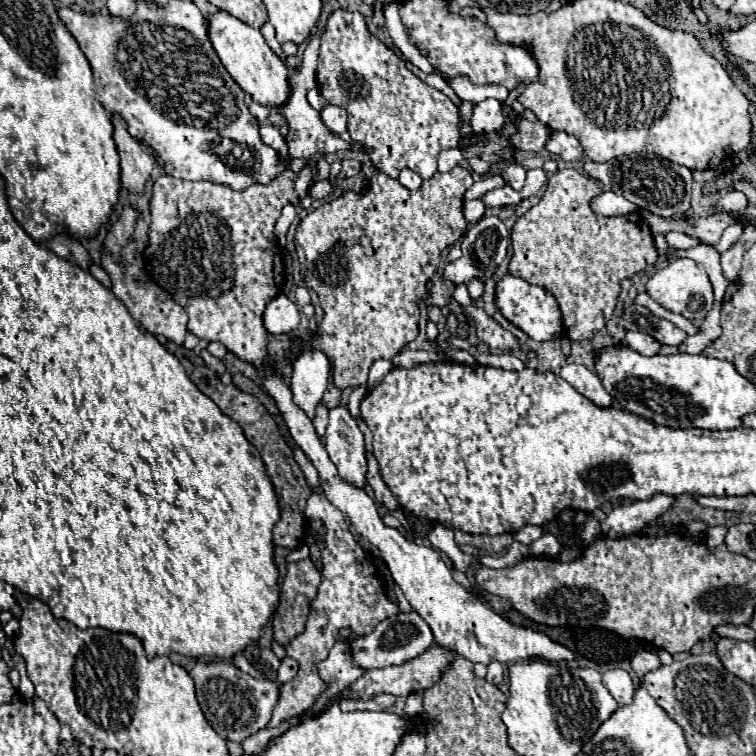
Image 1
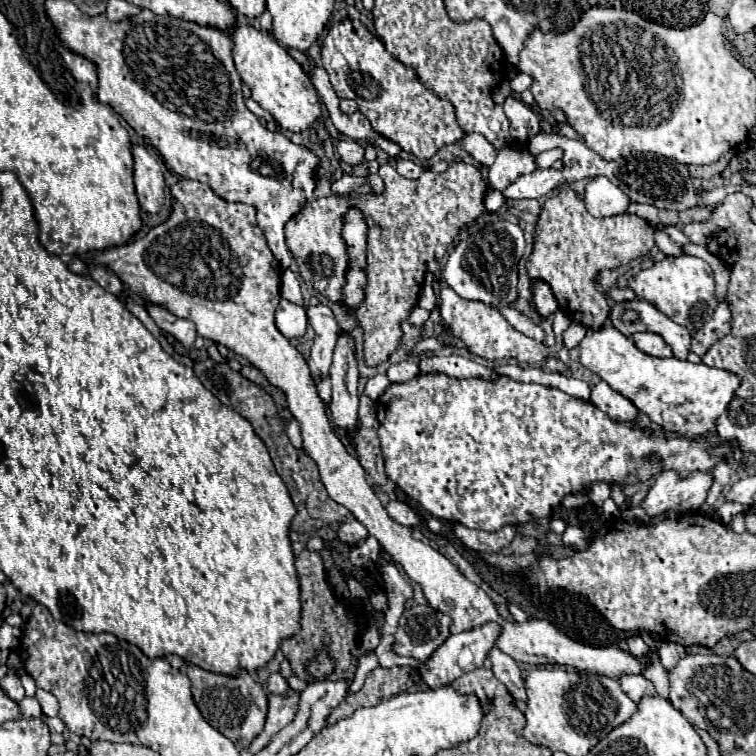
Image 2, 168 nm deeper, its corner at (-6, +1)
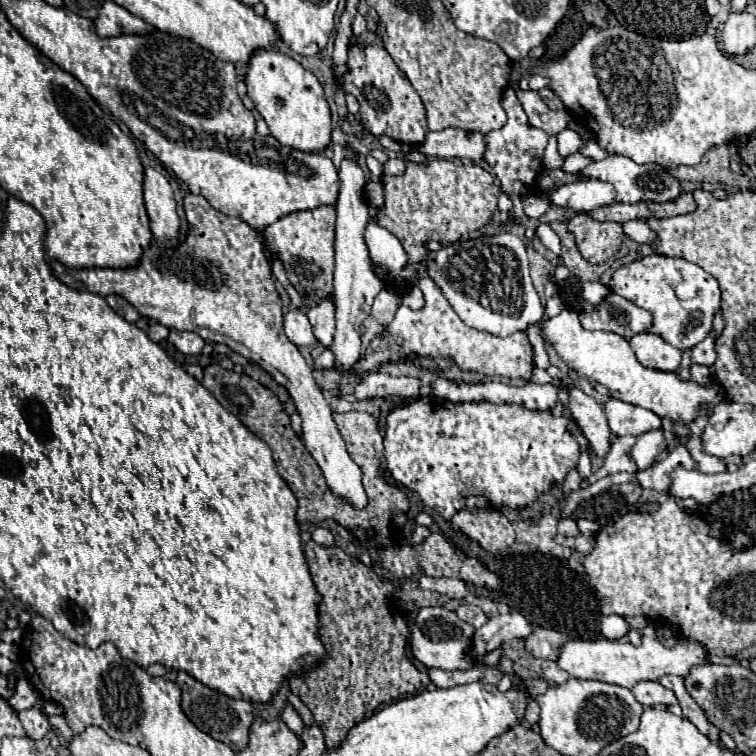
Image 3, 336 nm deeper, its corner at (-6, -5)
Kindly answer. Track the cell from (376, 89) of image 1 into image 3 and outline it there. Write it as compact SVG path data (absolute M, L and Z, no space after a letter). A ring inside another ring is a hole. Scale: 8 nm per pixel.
M355 42L351 46L347 64L349 72L341 78L341 86L347 94L353 94L359 100L359 118L365 130L369 130L375 138L389 136L397 142L419 144L419 140L423 140L423 136L429 132L425 106L407 76L393 62L389 52L379 46L365 46L361 42Z

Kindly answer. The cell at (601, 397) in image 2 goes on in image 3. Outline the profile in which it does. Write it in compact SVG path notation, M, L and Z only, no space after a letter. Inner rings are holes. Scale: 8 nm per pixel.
M609 400L605 404L605 414L609 420L609 428L617 436L639 436L661 426L661 418L655 412L621 400Z

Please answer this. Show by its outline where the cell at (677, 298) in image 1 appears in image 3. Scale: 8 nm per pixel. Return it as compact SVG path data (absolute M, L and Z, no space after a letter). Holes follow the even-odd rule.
M659 254L639 258L615 270L609 288L615 294L631 300L639 308L647 310L653 316L647 332L661 336L665 342L679 350L693 348L709 334L713 316L719 312L721 300L717 280L701 266L687 262L685 258L669 258Z

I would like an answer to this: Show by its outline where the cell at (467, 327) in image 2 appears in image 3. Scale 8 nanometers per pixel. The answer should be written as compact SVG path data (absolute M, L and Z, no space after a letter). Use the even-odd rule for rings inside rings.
M423 278L417 284L425 294L425 306L421 310L411 310L407 306L399 306L395 320L385 328L383 334L375 336L363 358L359 358L351 370L341 370L343 376L355 372L369 372L379 364L401 362L401 358L411 356L429 356L429 358L451 358L463 372L477 372L485 376L507 376L511 380L521 378L529 380L533 374L533 348L525 332L515 332L507 338L497 338L489 332L479 332L463 324L463 320L455 314L451 304L431 278Z

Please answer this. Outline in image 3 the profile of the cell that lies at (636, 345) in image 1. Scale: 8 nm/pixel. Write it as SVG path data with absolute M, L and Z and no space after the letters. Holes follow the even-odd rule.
M641 332L641 334L635 334L629 340L629 344L645 368L653 368L661 372L675 372L681 364L683 352L667 344L661 336Z

